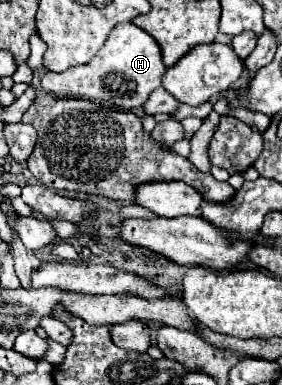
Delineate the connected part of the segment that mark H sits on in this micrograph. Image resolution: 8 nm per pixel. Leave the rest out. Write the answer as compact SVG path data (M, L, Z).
M120 23L110 31L102 49L88 63L70 67L62 73L46 71L40 79L40 89L54 97L78 97L104 103L118 111L130 111L142 107L150 93L162 85L164 71L166 65L162 63L160 45L134 23Z

